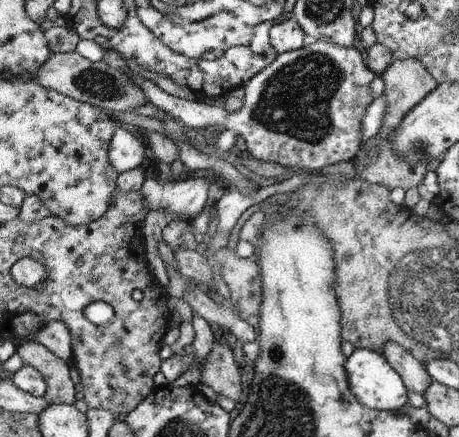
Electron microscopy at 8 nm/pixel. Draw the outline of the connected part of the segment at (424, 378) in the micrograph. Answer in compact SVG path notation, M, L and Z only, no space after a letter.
M385 342L383 354L393 370L402 378L402 382L409 392L417 392L422 395L427 392L427 388L434 380L429 376L425 365L417 360L409 350L399 346L397 342Z

